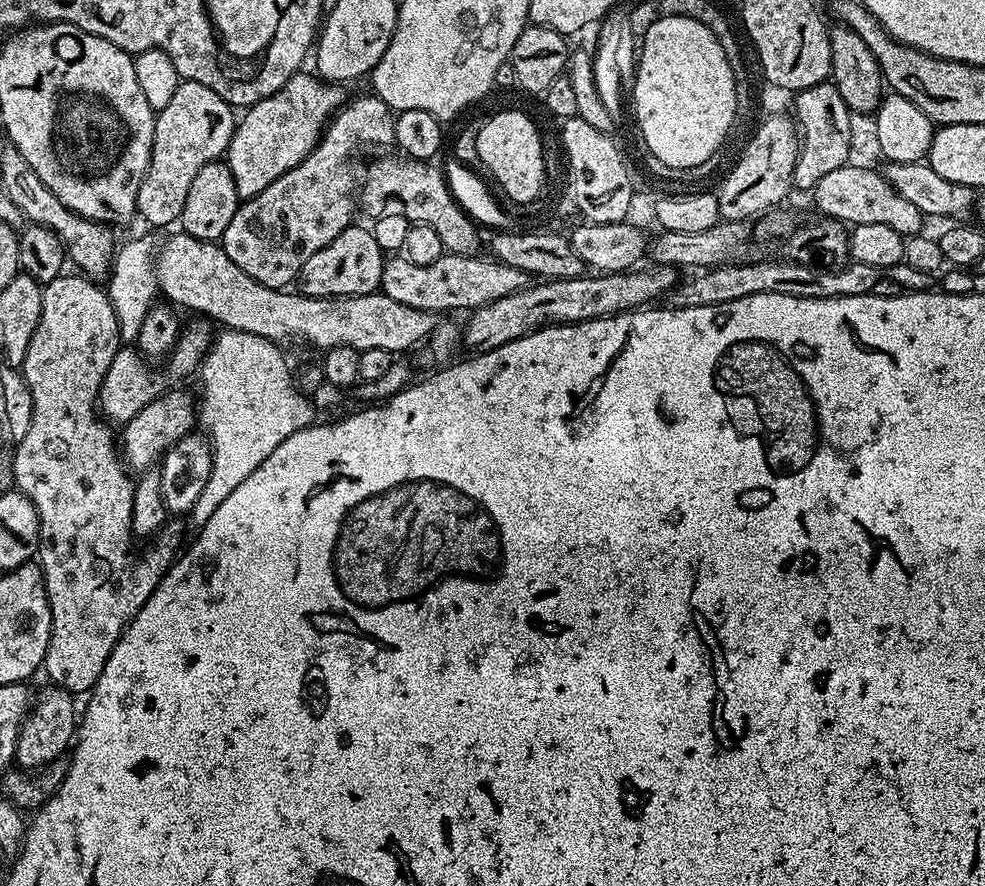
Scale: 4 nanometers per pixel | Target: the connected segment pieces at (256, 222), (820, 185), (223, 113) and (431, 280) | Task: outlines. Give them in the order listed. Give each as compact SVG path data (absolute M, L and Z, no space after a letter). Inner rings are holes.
M367 95L360 96L357 100L349 99L327 121L312 153L302 162L298 162L298 166L270 182L266 190L262 190L256 196L247 197L236 209L234 218L230 218L230 226L226 226L222 237L222 247L230 262L246 270L250 278L271 288L287 289L291 285L288 283L291 280L293 283L299 277L306 258L322 250L322 246L334 242L334 238L338 238L338 234L342 234L342 230L346 230L353 223L352 211L358 208L355 156L368 156L375 148L391 149L396 142L394 110L379 96Z
M845 166L838 170L830 170L830 174L818 178L810 196L816 203L819 215L824 218L839 220L848 226L858 224L881 224L890 226L895 232L907 238L921 231L926 223L924 213L914 206L914 202L906 202L902 194L898 194L883 179L871 176L864 168Z
M194 78L185 79L176 88L174 98L165 108L159 109L156 135L152 138L152 159L148 171L140 180L137 196L139 215L152 224L179 221L180 211L186 202L186 190L194 182L194 174L211 160L220 160L227 153L234 131L233 105L227 104L210 86L202 86Z
M445 254L438 258L438 262L430 262L430 266L418 266L407 258L388 258L384 262L380 288L383 295L394 298L394 302L423 312L448 314L451 308L475 310L525 287L523 269L492 260L479 260L476 254Z

